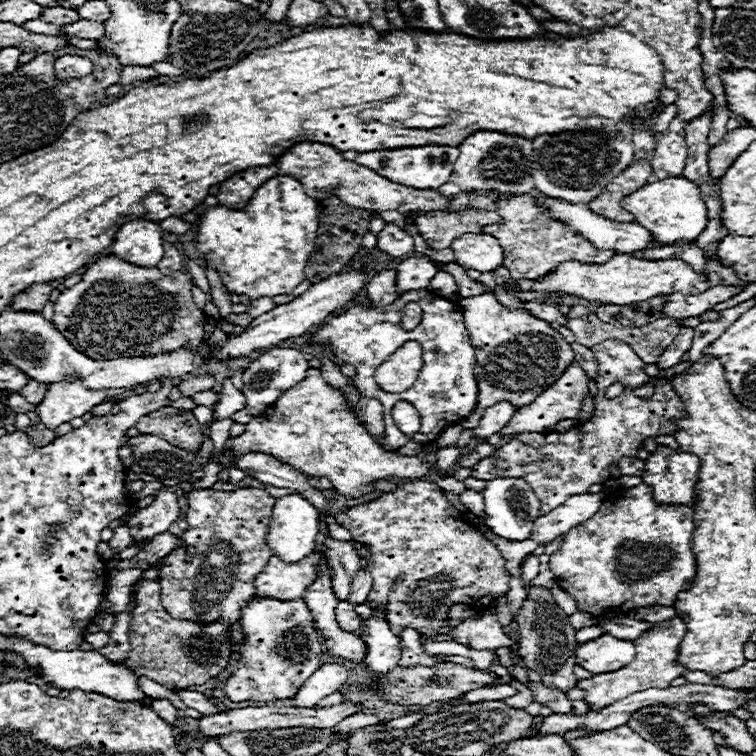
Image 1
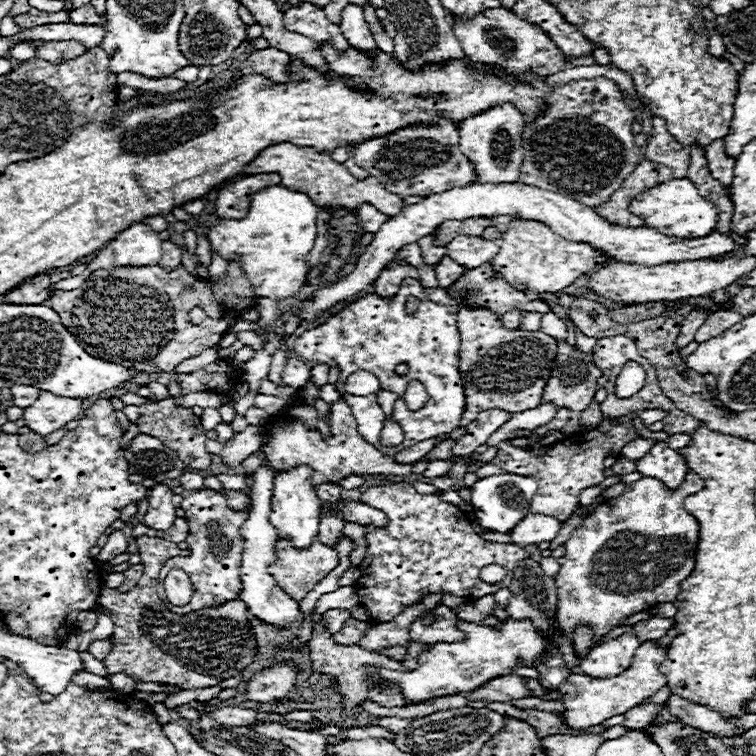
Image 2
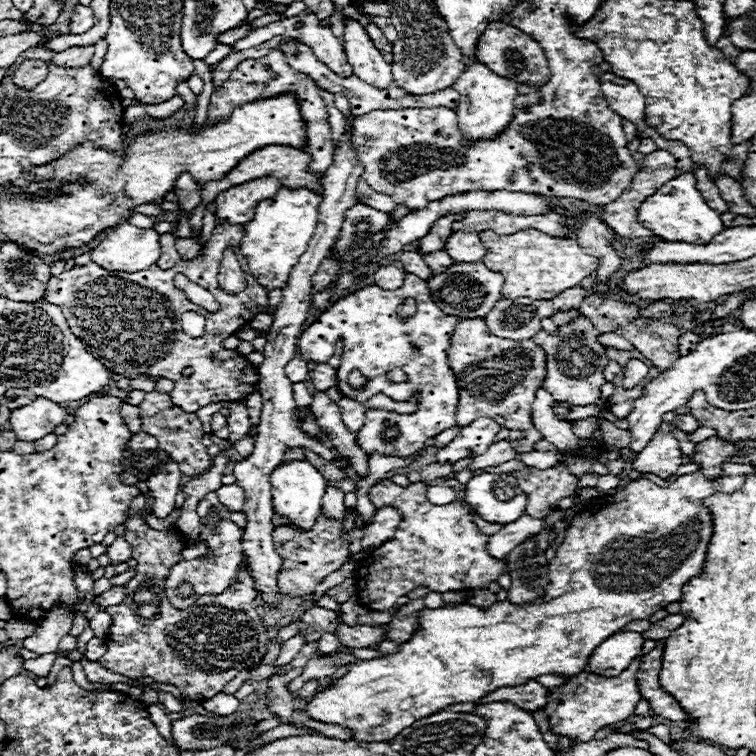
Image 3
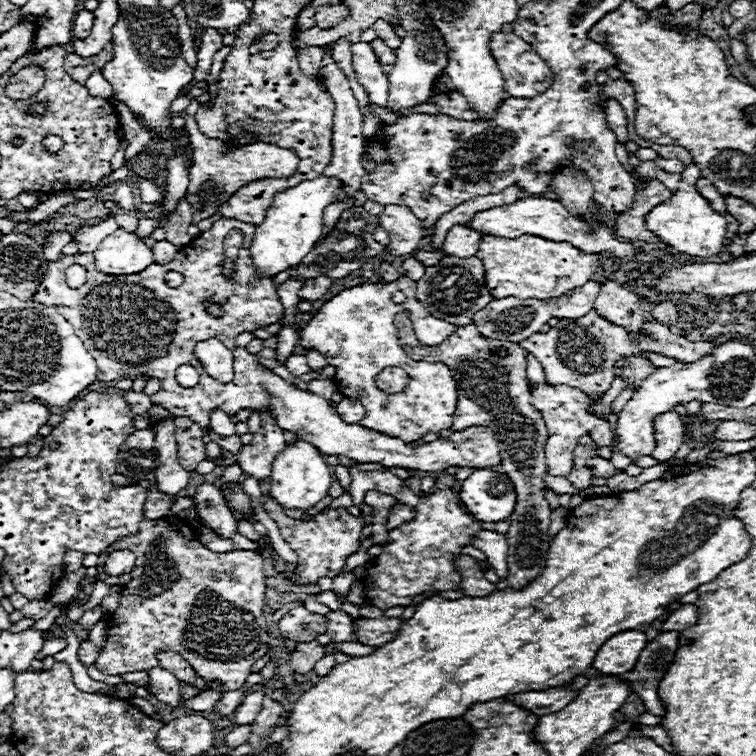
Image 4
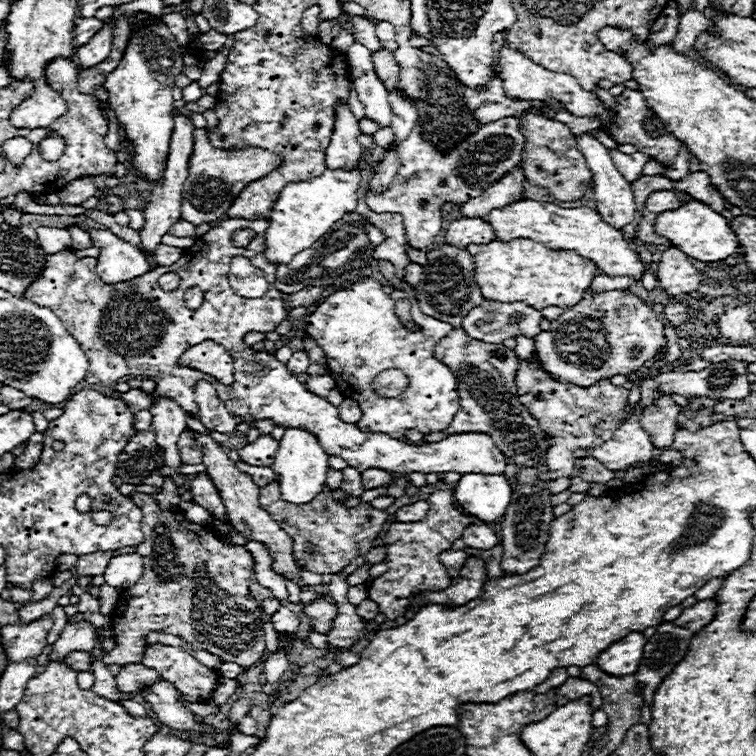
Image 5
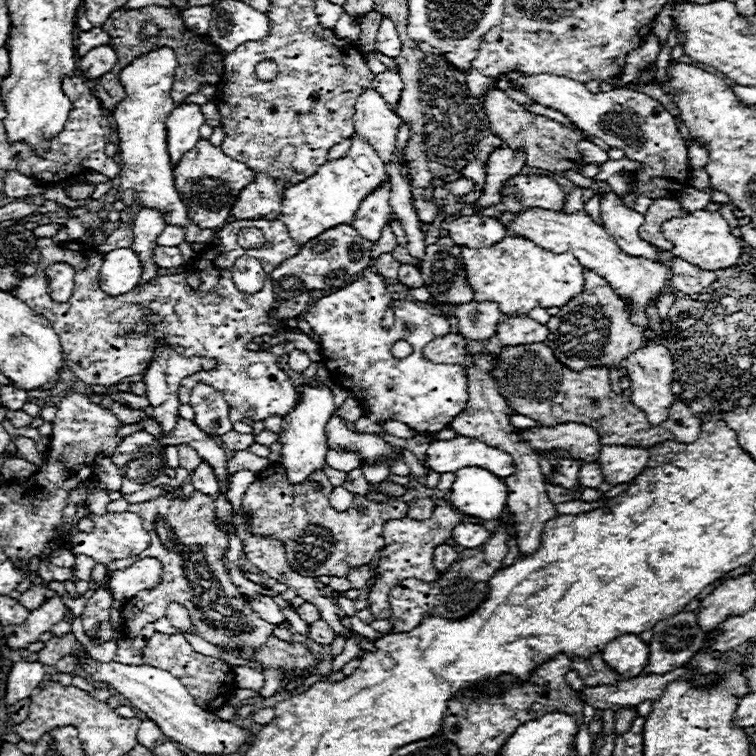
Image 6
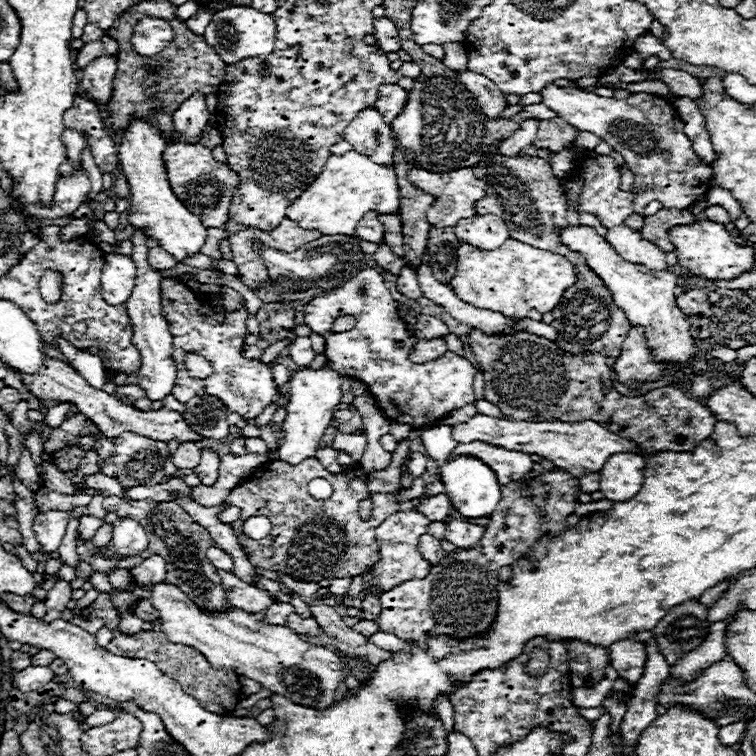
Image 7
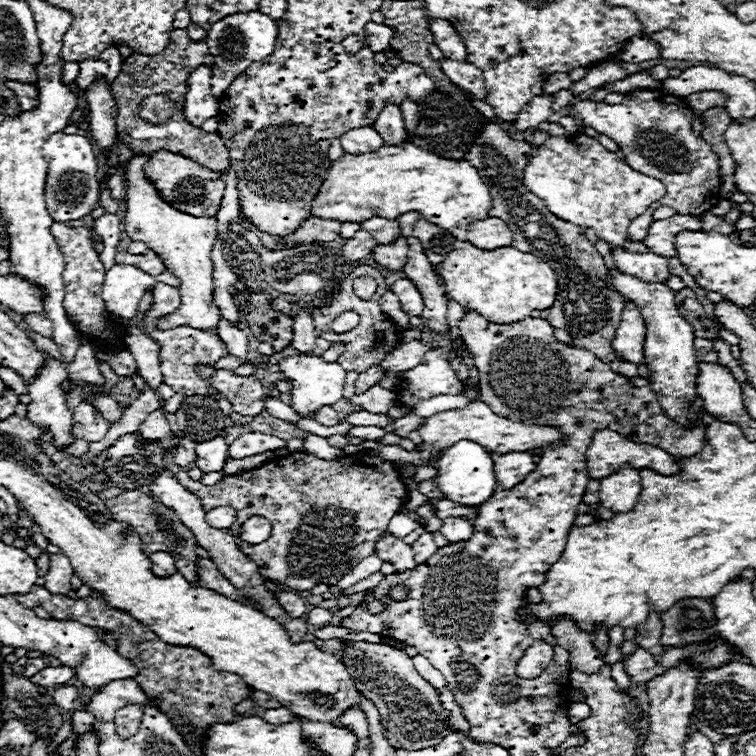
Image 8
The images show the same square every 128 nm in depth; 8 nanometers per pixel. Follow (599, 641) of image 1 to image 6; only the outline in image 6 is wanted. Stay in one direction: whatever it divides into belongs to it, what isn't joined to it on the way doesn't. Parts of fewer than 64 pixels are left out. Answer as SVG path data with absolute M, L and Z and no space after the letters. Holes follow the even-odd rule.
M626 634L610 642L610 646L606 646L602 652L602 658L614 672L622 676L630 672L630 678L634 678L642 674L648 662L648 644L642 642L636 634Z

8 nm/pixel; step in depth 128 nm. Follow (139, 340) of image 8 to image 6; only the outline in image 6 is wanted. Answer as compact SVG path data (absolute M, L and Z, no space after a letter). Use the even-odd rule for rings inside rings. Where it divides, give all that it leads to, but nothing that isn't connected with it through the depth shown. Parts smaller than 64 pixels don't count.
M140 208L138 214L132 220L134 230L134 244L132 248L138 250L138 258L142 258L142 282L150 282L156 276L156 264L154 264L154 248L158 246L154 240L162 234L166 228L164 214L154 208ZM158 344L158 348L154 352L154 360L150 362L150 366L144 372L144 384L146 384L146 398L150 400L150 406L154 408L154 420L160 424L162 434L170 434L176 426L178 406L180 406L176 392L178 392L180 380L184 376L190 376L190 374L200 372L200 370L214 370L216 364L218 362L212 358L200 358L200 356L184 358L184 356L176 354L172 348L168 348L166 344Z

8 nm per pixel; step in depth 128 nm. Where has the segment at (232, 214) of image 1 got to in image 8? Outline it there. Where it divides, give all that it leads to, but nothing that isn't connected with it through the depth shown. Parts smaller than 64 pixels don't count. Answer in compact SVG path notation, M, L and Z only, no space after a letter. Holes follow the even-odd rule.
M404 142L402 146L386 146L370 154L342 154L334 160L312 200L310 218L362 224L372 216L396 220L404 212L420 210L432 224L448 230L458 240L466 240L468 222L488 218L490 200L488 186L468 160L440 158Z

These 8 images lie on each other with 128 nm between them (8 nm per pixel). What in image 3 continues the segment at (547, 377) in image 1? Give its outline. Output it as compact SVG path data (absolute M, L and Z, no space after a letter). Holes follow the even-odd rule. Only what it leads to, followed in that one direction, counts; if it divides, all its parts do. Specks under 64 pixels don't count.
M460 318L452 334L448 364L458 378L460 402L456 424L468 426L480 416L494 418L500 426L512 430L514 450L530 452L532 444L542 440L530 418L530 406L536 400L536 390L546 378L546 352L534 340L508 340L488 332L484 318Z

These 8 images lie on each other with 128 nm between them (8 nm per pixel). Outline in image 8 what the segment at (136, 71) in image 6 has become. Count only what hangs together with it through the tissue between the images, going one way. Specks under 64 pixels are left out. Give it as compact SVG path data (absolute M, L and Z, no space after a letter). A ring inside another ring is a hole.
M136 154L128 160L124 178L126 178L126 216L124 216L124 232L132 240L142 240L154 250L164 262L166 270L182 280L180 308L158 320L160 328L174 328L180 324L190 324L194 328L216 328L220 320L220 310L214 306L212 290L214 290L214 264L210 260L210 250L216 240L216 218L198 218L184 214L172 208L156 186L144 174L144 166L150 160L150 154Z

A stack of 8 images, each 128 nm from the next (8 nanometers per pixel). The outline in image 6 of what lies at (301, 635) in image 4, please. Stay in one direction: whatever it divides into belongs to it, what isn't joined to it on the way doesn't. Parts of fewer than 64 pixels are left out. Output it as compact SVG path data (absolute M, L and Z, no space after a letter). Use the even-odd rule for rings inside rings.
M260 596L260 598L248 600L248 602L250 602L250 606L254 608L254 612L256 612L262 620L266 620L266 622L270 622L270 624L280 624L280 622L286 620L284 614L282 614L282 608L280 608L270 596Z

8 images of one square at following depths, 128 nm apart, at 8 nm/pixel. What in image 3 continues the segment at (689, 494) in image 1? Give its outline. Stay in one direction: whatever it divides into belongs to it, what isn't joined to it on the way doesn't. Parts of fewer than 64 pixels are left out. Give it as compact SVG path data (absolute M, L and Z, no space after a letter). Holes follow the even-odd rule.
M660 424L654 438L632 462L634 470L638 470L640 474L656 474L666 480L678 470L678 466L684 464L680 444L676 438L672 438L670 430L670 424Z

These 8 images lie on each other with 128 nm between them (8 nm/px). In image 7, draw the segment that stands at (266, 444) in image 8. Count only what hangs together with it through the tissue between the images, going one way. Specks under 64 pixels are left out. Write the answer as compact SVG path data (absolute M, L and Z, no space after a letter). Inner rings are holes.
M244 438L244 444L246 444L246 450L250 454L266 454L268 452L266 442L260 438Z

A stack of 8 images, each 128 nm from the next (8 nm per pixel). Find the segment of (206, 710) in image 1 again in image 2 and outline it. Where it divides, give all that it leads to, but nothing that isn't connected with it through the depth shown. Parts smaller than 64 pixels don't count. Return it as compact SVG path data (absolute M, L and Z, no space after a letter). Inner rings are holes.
M220 706L220 708L214 708L210 716L224 726L250 726L256 718L256 712L250 710L250 708Z

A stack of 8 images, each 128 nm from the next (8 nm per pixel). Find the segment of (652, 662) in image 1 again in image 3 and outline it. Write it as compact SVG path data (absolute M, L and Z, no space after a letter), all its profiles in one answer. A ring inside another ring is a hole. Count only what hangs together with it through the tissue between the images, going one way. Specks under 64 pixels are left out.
M638 656L620 676L606 678L606 676L582 672L582 674L568 678L568 682L562 684L560 688L550 688L546 712L550 716L552 732L588 742L588 740L594 738L594 734L602 726L618 724L618 722L626 720L628 716L632 716L638 700L642 698L640 688L638 688L638 680L636 680L640 664L642 662L640 662L640 656Z

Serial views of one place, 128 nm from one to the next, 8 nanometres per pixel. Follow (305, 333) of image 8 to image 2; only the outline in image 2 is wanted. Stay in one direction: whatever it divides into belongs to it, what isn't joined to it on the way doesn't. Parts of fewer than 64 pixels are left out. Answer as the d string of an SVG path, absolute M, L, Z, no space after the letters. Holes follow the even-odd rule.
M288 358L282 370L282 382L288 382L292 388L302 388L312 378L310 366L302 358Z

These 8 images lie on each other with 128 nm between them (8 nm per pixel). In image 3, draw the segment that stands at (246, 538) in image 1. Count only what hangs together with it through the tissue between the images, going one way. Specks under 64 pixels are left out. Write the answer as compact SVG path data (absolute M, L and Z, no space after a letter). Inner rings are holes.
M216 492L206 494L200 502L198 502L198 516L200 516L200 540L208 546L208 552L196 560L180 560L176 562L168 576L166 576L166 596L170 600L170 604L178 610L184 610L188 606L192 606L200 596L204 594L222 594L238 576L238 566L242 562L242 530L230 520L230 512L228 508L218 500ZM180 582L192 582L194 584L194 594L190 598L178 598L176 596L176 588Z

